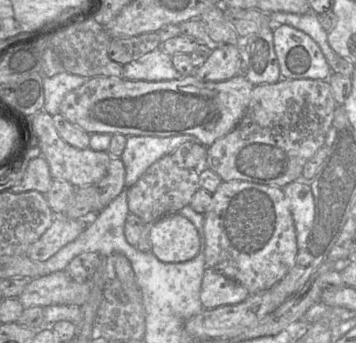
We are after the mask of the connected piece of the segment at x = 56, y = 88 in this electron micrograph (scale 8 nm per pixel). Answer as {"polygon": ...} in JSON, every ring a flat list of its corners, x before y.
{"polygon":[[66,71,52,77,43,77,45,96,43,110,52,116,59,114,59,108,64,97,89,79,90,77,74,75]]}

